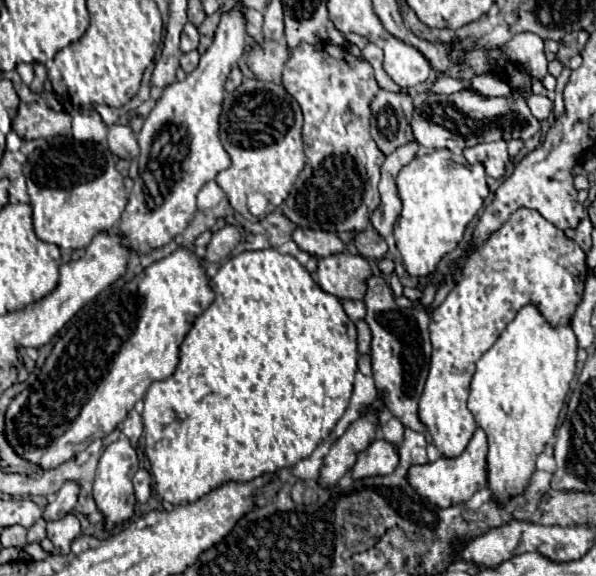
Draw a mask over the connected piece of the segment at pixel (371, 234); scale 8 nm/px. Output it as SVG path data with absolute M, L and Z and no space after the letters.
M367 228L355 236L355 246L361 256L371 260L381 260L387 254L387 242L375 228Z

